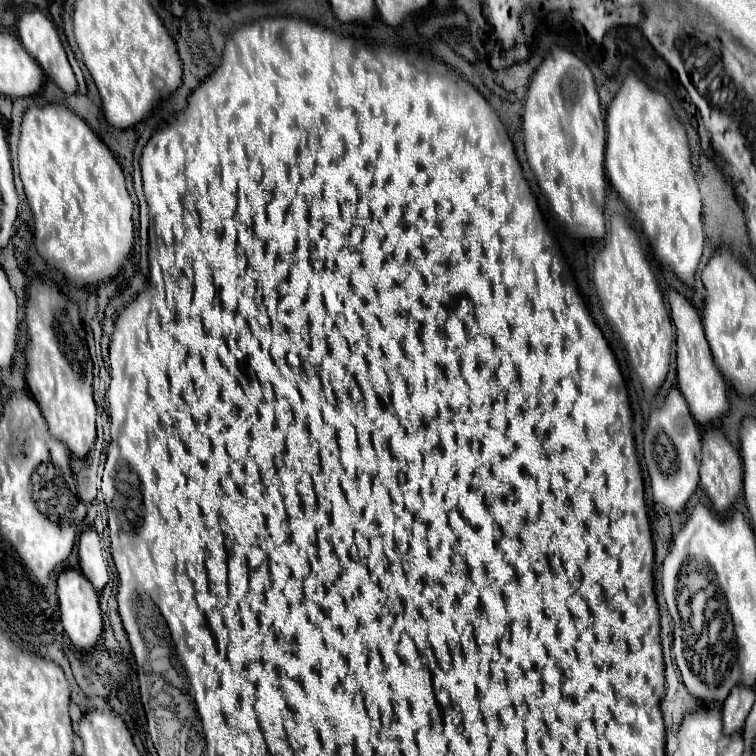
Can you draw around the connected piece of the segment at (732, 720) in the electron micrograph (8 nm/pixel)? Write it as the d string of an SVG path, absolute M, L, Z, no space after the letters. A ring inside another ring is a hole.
M733 687L729 697L723 703L723 723L725 723L725 733L731 735L735 731L743 729L743 723L755 703L755 689L751 687Z

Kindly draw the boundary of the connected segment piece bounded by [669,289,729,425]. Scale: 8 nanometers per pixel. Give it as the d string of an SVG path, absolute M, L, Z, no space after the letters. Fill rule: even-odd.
M669 289L669 305L671 305L671 319L677 329L677 387L685 395L695 421L699 421L701 425L709 425L711 421L725 415L729 409L727 385L719 367L715 367L709 343L705 339L705 331L701 325L701 317L697 309L693 307L693 303L685 299L679 291Z

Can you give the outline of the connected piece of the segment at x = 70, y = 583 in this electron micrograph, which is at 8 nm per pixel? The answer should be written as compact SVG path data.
M67 569L57 577L57 595L59 595L59 611L61 611L61 623L71 639L71 643L79 651L89 651L95 647L103 633L103 621L99 611L99 597L95 587L85 579L85 575L77 569Z

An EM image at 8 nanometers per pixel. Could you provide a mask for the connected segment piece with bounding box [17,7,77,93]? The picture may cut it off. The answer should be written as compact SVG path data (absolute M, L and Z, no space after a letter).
M37 7L21 11L17 31L23 47L43 67L43 71L65 91L75 93L77 81L69 65L67 53L61 45L55 23Z

